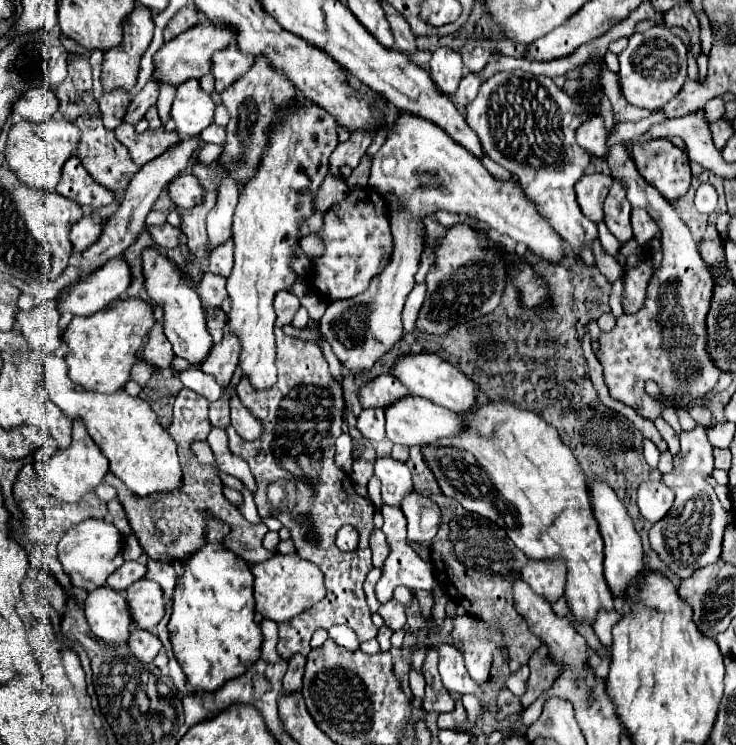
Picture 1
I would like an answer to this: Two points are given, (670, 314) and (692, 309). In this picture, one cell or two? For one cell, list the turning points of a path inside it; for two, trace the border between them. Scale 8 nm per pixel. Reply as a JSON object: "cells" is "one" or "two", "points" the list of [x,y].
{"cells":"one","points":[[689,318]]}

